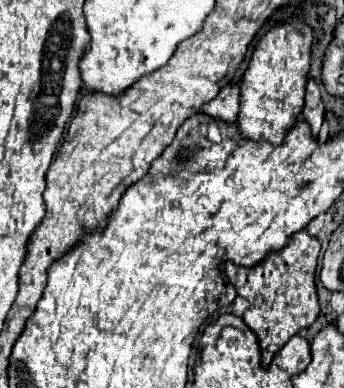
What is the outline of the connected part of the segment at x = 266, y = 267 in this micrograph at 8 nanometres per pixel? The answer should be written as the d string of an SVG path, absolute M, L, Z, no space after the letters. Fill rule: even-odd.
M300 230L292 236L288 248L270 254L264 262L254 268L238 268L228 262L224 272L230 284L236 288L238 296L246 298L252 306L244 312L246 326L256 334L260 352L262 352L262 368L266 368L274 354L288 342L290 336L298 334L302 328L310 328L320 314L318 296L316 296L316 264L320 254L318 238L310 236L306 230ZM256 296L262 298L260 306L254 306Z

